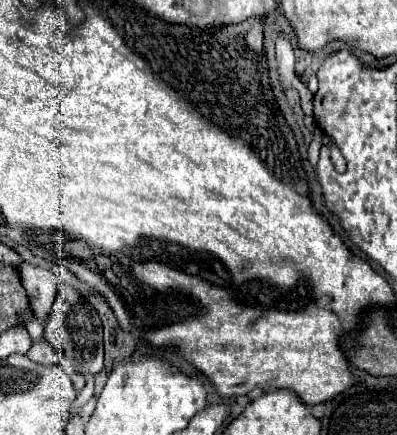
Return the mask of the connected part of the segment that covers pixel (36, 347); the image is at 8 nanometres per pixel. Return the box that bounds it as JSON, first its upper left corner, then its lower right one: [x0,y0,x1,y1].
[28,340,62,366]

